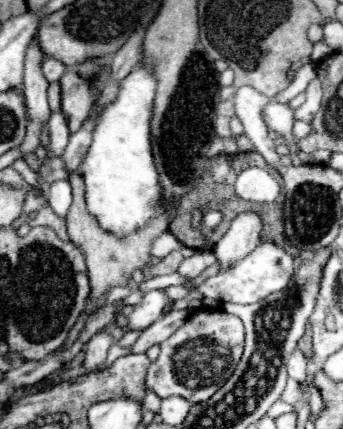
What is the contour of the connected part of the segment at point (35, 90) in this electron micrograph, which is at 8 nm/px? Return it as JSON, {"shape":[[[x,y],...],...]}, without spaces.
{"shape":[[[32,38],[28,52],[26,52],[26,60],[24,60],[24,96],[26,96],[26,106],[30,112],[28,132],[20,146],[24,154],[36,150],[40,142],[42,126],[50,118],[50,108],[46,100],[48,82],[42,74],[42,62],[44,62],[44,52],[36,48],[36,38]]]}

